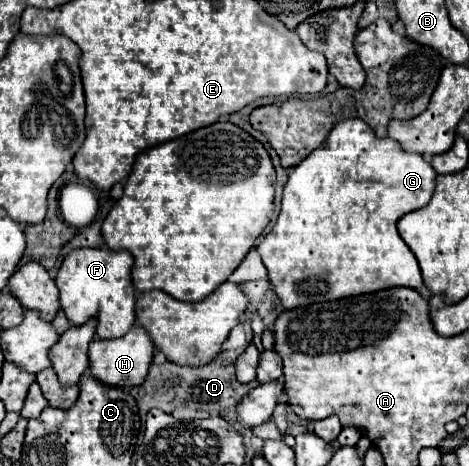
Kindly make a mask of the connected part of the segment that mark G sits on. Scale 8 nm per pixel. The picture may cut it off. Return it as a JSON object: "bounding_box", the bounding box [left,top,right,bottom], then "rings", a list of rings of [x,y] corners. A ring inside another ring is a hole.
{"bounding_box":[256,119,436,309],"rings":[[[362,119],[340,121],[330,131],[328,139],[292,169],[284,187],[278,221],[256,247],[282,305],[292,309],[390,287],[422,289],[418,261],[398,235],[396,223],[412,209],[424,207],[434,193],[434,185],[436,171],[420,153],[404,151],[392,137],[376,137]]]}

